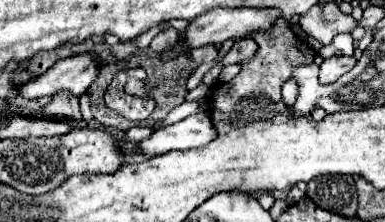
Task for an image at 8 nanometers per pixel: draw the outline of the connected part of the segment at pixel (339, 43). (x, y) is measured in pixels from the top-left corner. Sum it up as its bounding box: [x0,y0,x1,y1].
[329,33,353,55]

